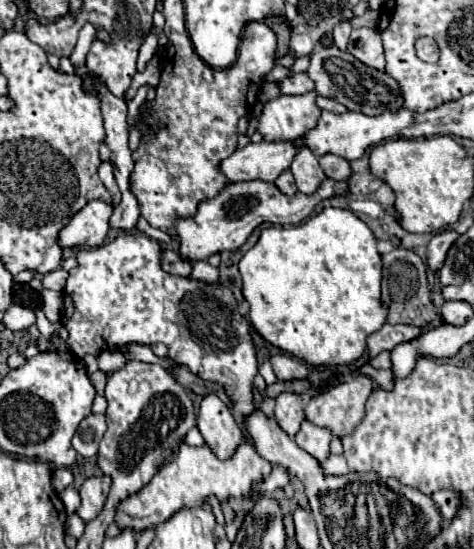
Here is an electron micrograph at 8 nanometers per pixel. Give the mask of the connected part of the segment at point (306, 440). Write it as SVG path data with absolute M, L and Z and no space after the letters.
M303 421L301 429L295 435L295 443L319 461L325 461L329 457L331 439L333 439L331 431L327 431L323 427L315 427L309 421Z

